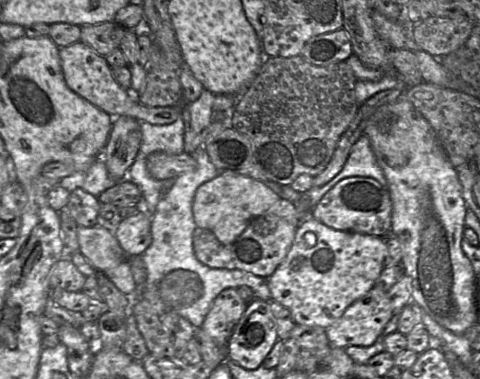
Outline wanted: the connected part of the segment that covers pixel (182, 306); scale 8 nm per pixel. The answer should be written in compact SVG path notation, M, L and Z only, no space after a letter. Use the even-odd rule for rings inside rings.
M205 147L192 154L197 166L194 171L180 174L173 187L160 199L151 219L152 242L143 253L147 280L142 290L142 299L150 303L161 316L176 313L191 322L196 328L203 324L215 298L227 288L248 286L256 299L268 302L272 299L267 279L243 270L210 268L195 256L193 234L197 228L192 204L199 186L219 175Z

